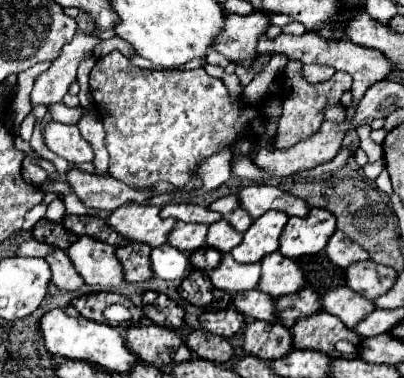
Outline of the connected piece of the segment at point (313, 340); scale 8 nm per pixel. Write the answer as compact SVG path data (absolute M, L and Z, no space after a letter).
M323 310L315 312L307 318L299 318L295 322L295 326L291 328L291 336L293 336L295 348L317 350L317 352L323 352L333 358L353 358L349 354L341 354L335 350L335 344L339 340L353 342L355 346L361 342L359 334L355 334L351 328L343 326L343 322L339 322L339 318L335 318Z

